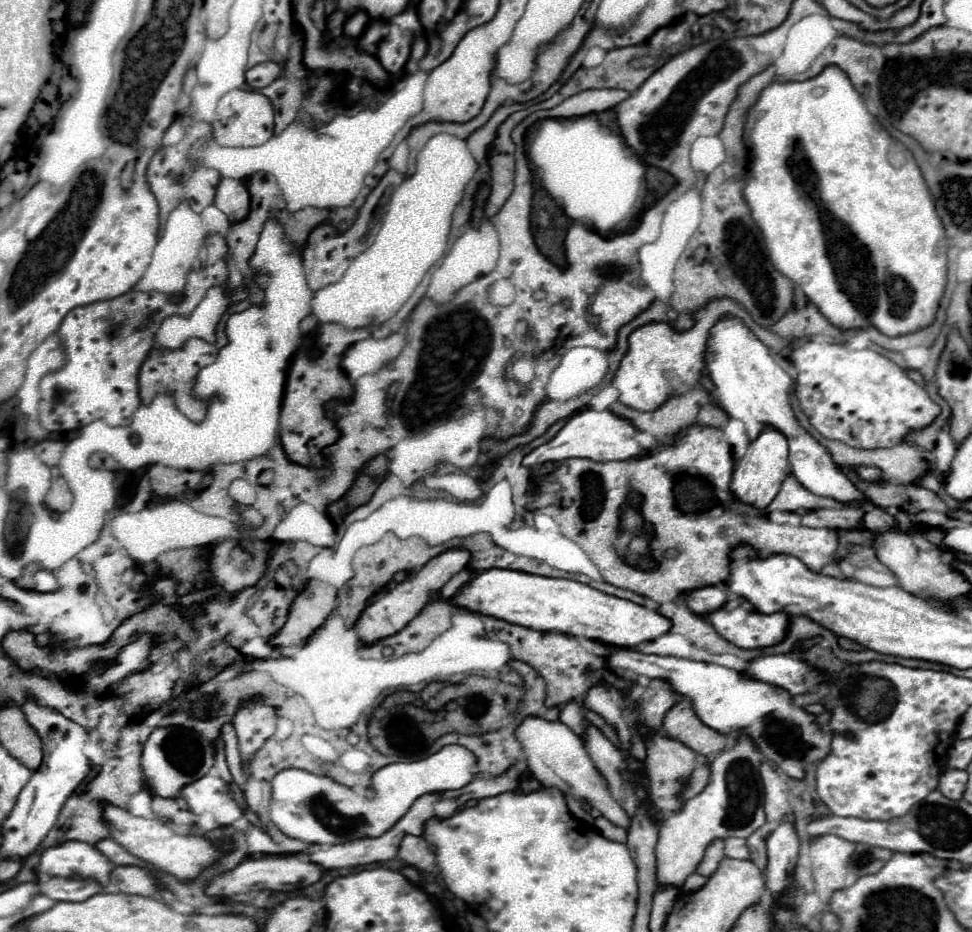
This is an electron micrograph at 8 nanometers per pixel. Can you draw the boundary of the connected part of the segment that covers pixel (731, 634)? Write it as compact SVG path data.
M743 598L725 602L719 610L709 612L707 618L725 640L729 640L731 644L735 644L739 648L763 648L763 646L777 644L779 640L783 640L783 628L787 628L785 612L761 614L761 612L755 612L755 608L751 608L751 604L747 604L747 600L743 600Z

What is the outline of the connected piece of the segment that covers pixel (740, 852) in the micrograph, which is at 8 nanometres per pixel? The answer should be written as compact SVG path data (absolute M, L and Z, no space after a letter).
M725 838L725 856L731 856L731 858L749 858L749 848L745 846L745 840L743 838Z

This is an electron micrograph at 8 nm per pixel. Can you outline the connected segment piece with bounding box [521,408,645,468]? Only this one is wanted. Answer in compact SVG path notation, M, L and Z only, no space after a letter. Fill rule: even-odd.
M585 408L577 414L573 414L553 440L549 440L547 444L541 444L533 452L529 452L521 460L521 464L527 468L537 468L539 464L561 462L567 458L591 458L597 462L607 462L607 460L629 460L629 458L643 456L645 450L631 436L635 436L635 428L631 428L631 424L627 424L627 420L619 420L619 416L611 416L609 410L599 412L593 408Z

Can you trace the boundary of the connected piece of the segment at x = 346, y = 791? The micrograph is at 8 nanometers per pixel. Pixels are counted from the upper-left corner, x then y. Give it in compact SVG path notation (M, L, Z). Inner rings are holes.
M449 744L423 760L383 766L371 776L373 798L365 798L329 776L287 768L273 778L269 816L285 836L307 844L343 844L357 838L377 838L387 832L419 796L467 786L475 778L475 762L477 758L471 750L459 744Z

